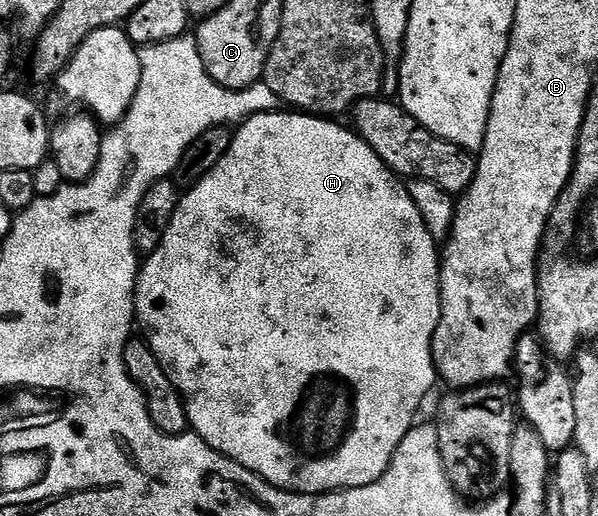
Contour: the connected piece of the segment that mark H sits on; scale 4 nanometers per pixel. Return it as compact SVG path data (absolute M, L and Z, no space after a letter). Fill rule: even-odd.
M277 111L274 113L258 113L255 117L249 117L235 130L230 151L214 163L214 167L209 171L197 185L192 186L181 196L178 207L174 211L174 219L170 219L170 227L162 235L162 243L153 253L147 254L143 258L136 275L136 319L135 324L142 332L143 340L148 342L150 351L158 355L158 363L162 363L162 371L174 383L174 387L184 398L184 406L188 412L188 423L191 432L196 433L214 451L226 455L234 463L246 467L256 477L261 477L269 487L282 489L285 493L334 493L341 489L357 489L366 487L374 483L390 467L394 451L406 439L406 435L417 424L416 412L420 409L420 404L428 397L428 392L432 389L432 384L437 384L438 374L436 365L432 361L432 340L434 331L438 327L440 318L440 267L442 264L441 254L438 252L438 242L426 231L426 223L414 207L414 199L410 199L408 186L401 178L393 173L392 168L374 150L360 138L360 134L351 128L343 129L332 119L325 119L320 115L309 115L304 111Z

